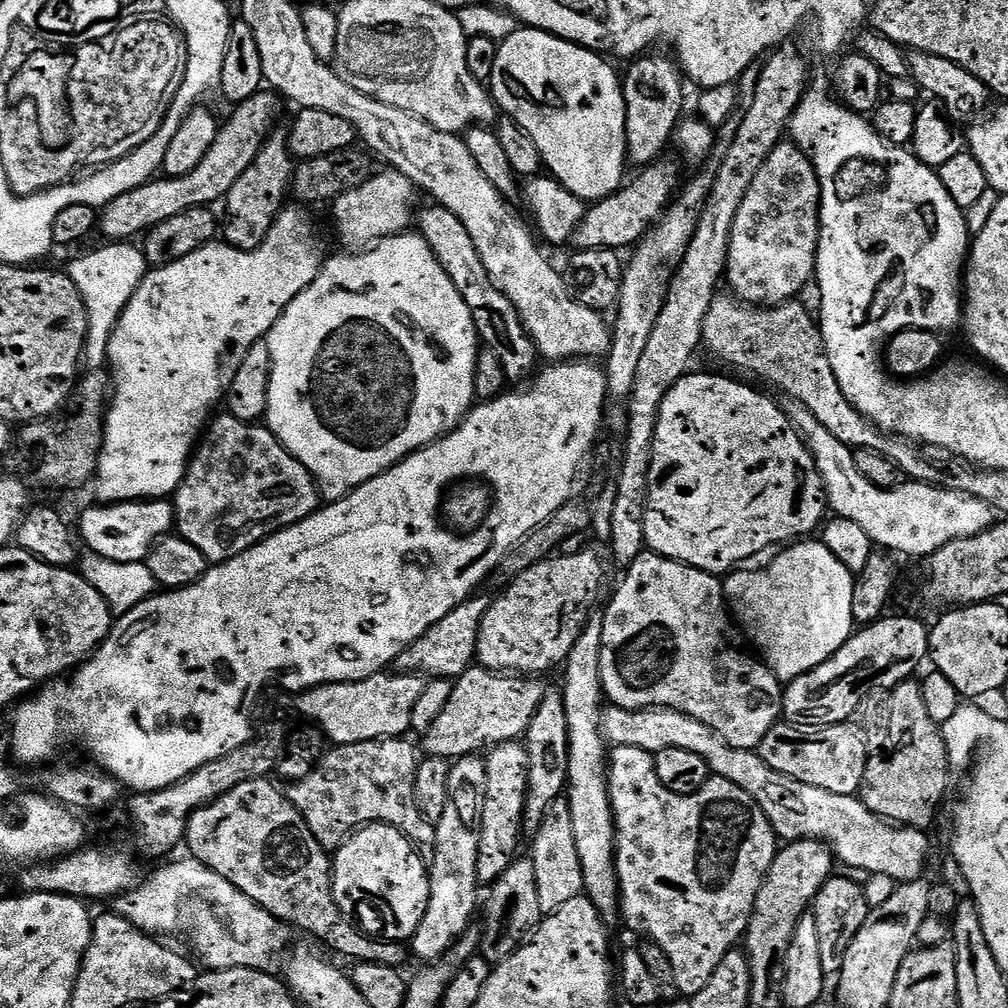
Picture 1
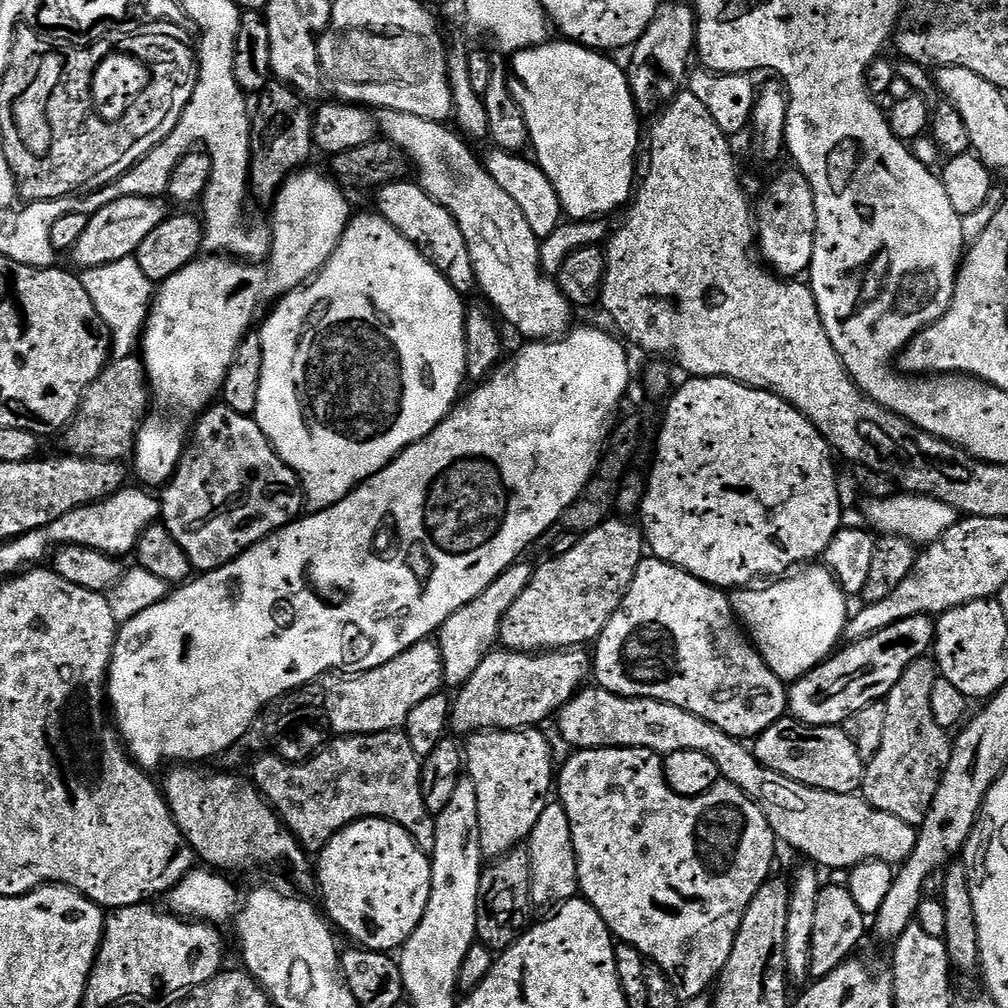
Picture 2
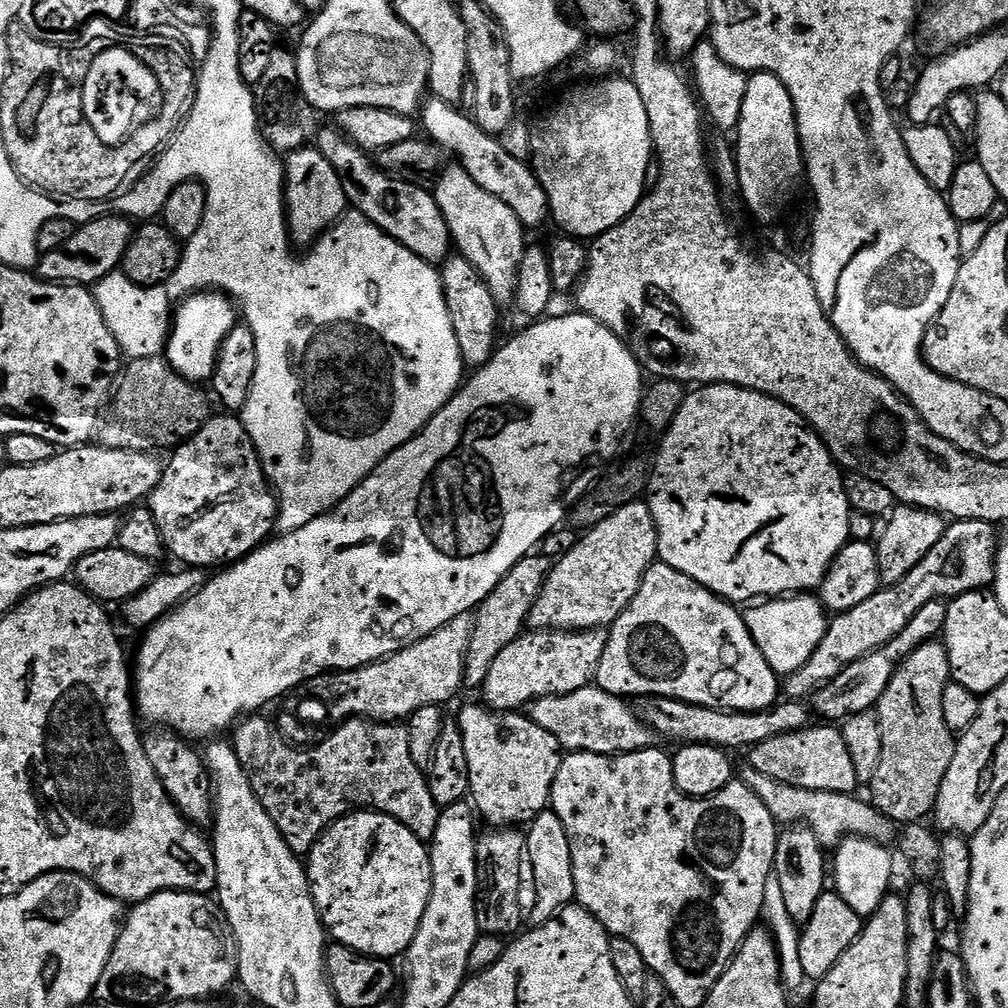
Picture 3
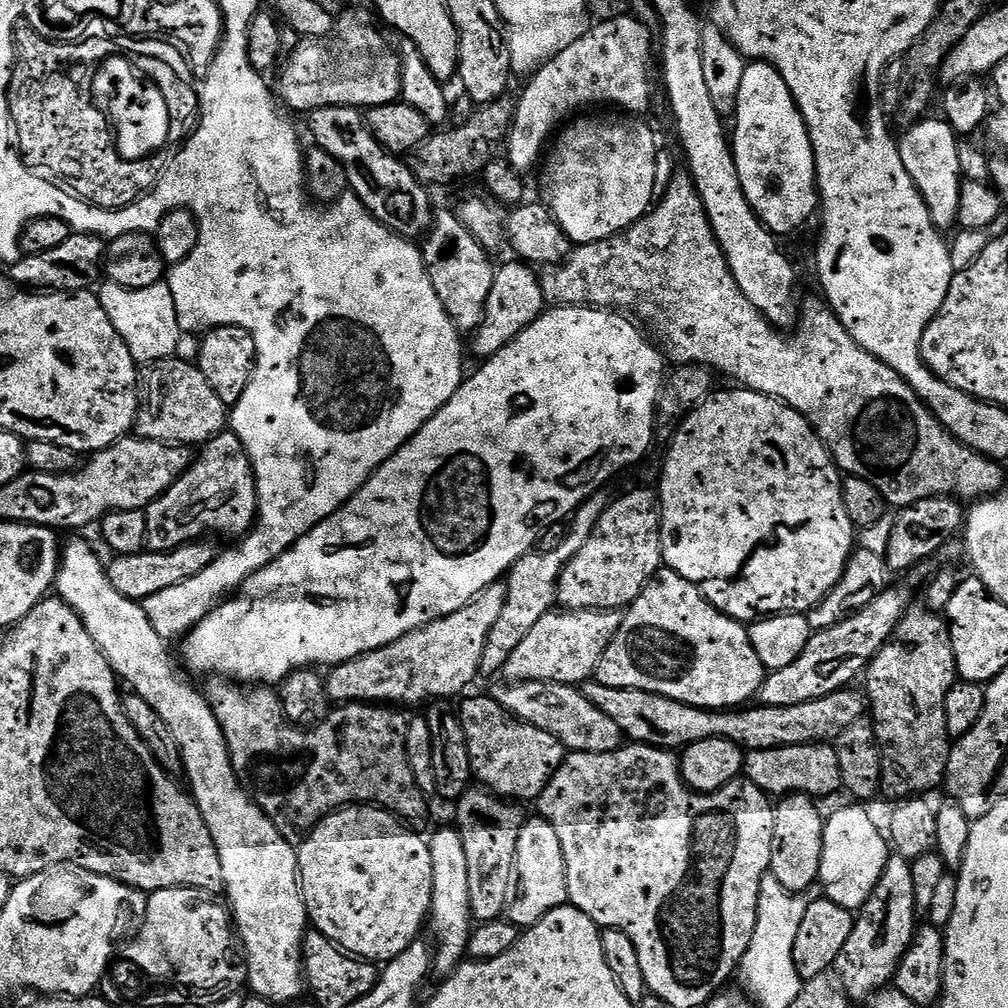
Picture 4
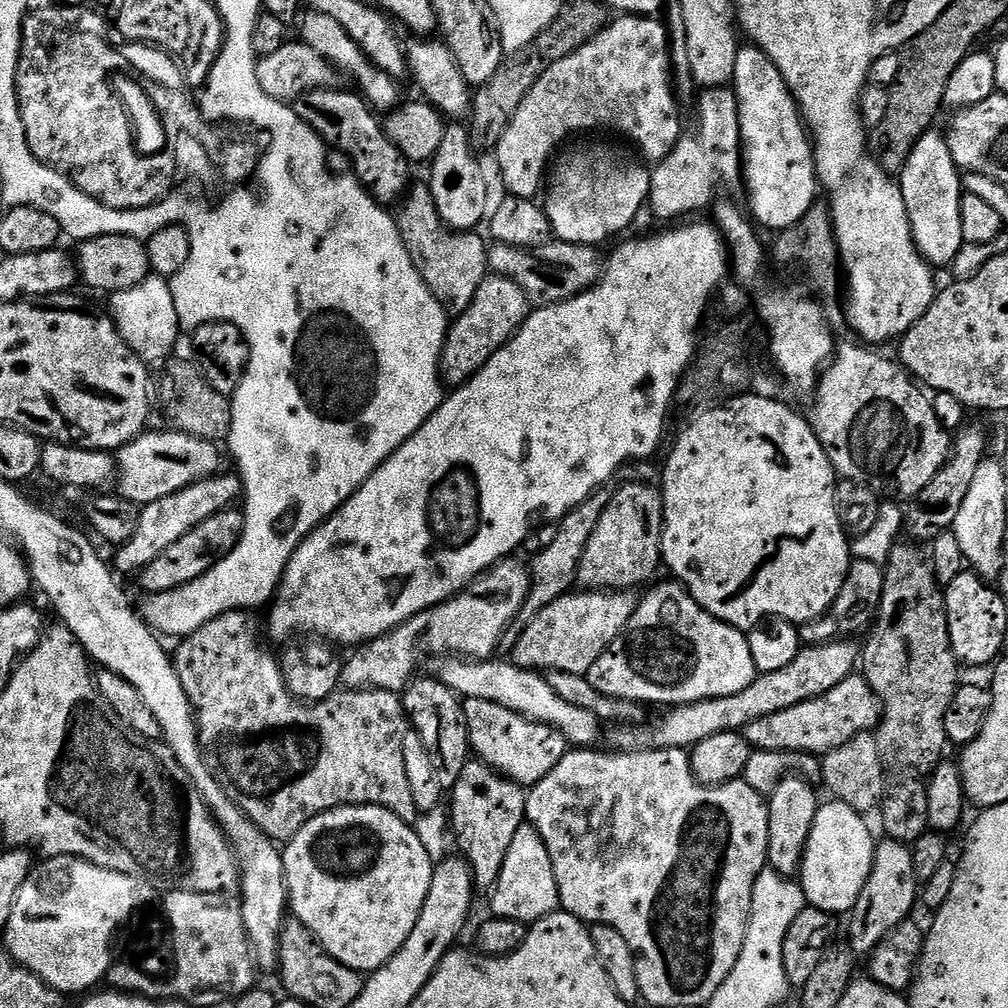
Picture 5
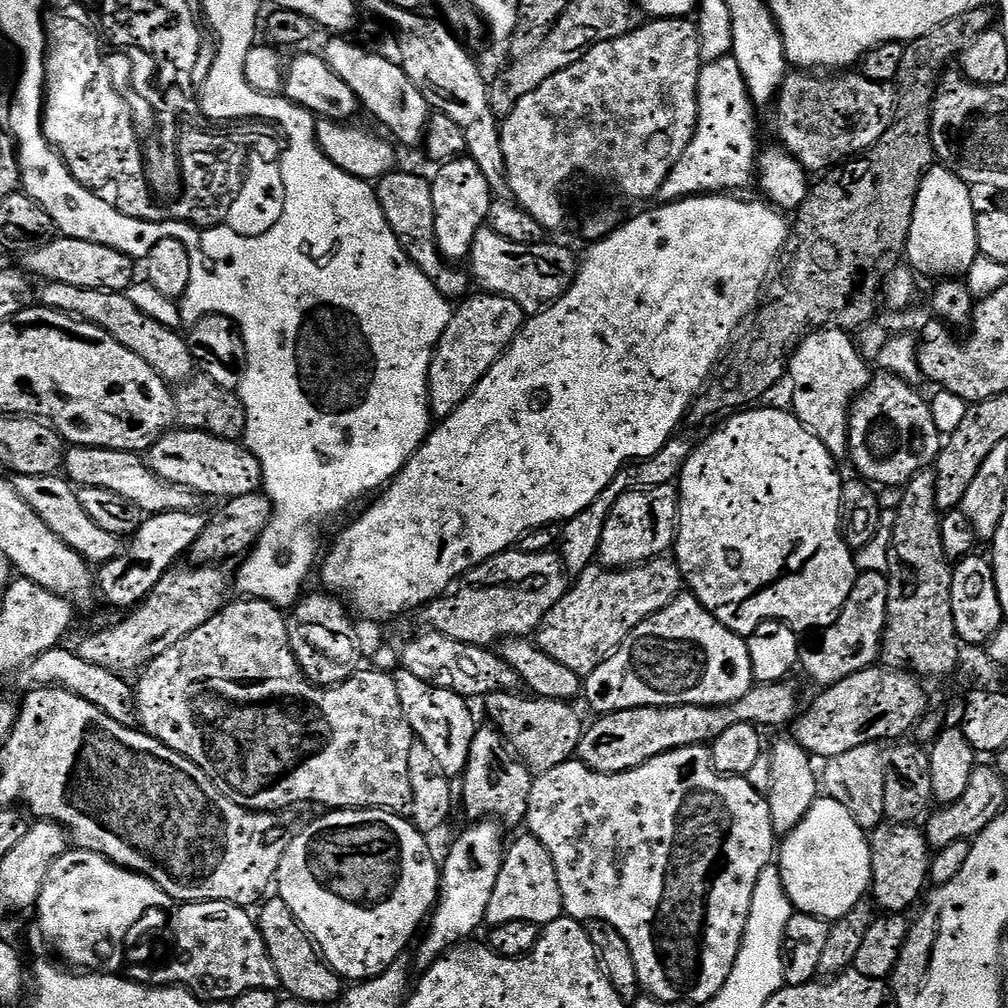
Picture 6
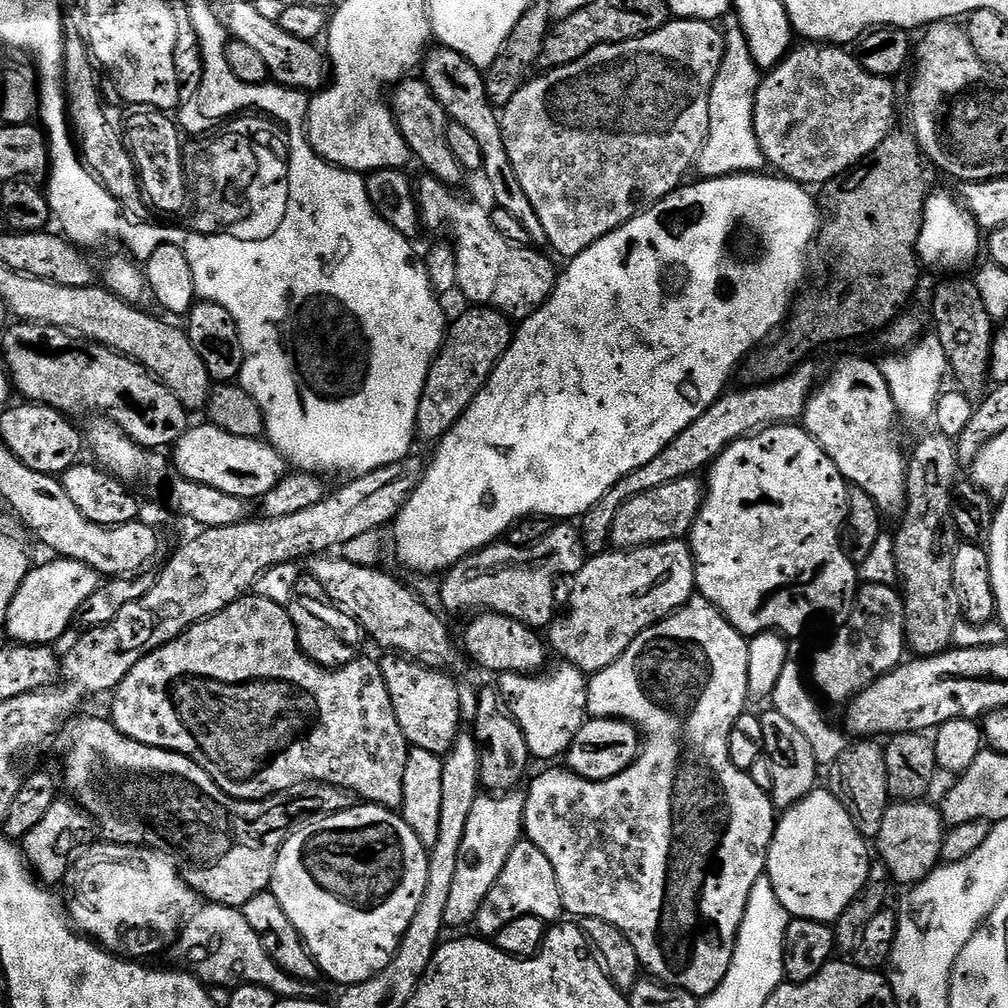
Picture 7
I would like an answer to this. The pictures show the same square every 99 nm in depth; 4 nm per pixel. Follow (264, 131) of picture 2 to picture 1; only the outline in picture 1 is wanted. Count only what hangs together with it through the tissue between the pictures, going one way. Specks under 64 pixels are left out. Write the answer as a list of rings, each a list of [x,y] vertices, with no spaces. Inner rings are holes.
[[[275,129],[265,140],[257,158],[234,182],[224,199],[226,216],[222,218],[222,238],[234,249],[249,252],[260,248],[287,201],[296,162],[288,144],[288,134],[281,130]]]

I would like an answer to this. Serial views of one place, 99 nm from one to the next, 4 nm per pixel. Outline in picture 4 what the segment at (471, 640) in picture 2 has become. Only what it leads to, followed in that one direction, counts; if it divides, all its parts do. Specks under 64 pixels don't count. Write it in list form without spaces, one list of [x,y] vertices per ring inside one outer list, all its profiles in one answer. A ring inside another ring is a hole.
[[[604,490],[593,492],[571,517],[568,536],[562,542],[562,546],[557,546],[556,549],[549,552],[533,550],[520,559],[507,573],[508,594],[502,606],[502,615],[498,617],[498,622],[494,622],[494,630],[490,630],[490,638],[486,642],[486,650],[482,654],[481,677],[499,677],[504,671],[506,662],[510,662],[510,654],[514,654],[514,650],[518,650],[522,638],[526,638],[526,634],[530,634],[530,629],[547,612],[551,612],[557,607],[556,587],[560,584],[560,575],[566,570],[570,558],[574,558],[574,554],[578,554],[578,550],[582,550],[582,546],[586,546],[586,542],[590,542],[609,503],[610,496],[607,496]]]

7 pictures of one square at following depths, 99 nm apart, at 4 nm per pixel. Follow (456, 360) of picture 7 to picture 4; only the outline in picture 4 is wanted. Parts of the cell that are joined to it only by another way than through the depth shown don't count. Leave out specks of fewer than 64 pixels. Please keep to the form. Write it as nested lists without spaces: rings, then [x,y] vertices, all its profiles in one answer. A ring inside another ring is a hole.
[[[513,260],[497,269],[494,286],[484,307],[484,320],[473,333],[472,350],[480,360],[488,359],[505,348],[522,330],[532,325],[546,308],[539,273],[528,263]]]

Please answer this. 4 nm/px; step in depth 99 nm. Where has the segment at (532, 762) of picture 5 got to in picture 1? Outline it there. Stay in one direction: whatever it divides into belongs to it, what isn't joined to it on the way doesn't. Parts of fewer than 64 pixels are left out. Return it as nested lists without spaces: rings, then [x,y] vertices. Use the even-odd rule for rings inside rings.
[[[508,740],[487,749],[483,762],[486,766],[486,794],[480,811],[476,883],[491,886],[499,876],[506,874],[506,866],[510,866],[521,851],[524,810],[528,807],[528,749],[520,740]]]

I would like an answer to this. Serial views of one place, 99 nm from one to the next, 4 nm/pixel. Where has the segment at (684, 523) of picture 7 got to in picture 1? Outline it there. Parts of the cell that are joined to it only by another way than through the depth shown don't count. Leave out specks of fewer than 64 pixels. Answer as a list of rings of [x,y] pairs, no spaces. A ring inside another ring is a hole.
[[[585,546],[578,554],[569,556],[556,554],[538,562],[538,566],[530,566],[526,574],[518,574],[518,578],[497,595],[500,597],[489,603],[478,630],[476,660],[479,667],[501,674],[544,674],[540,672],[550,671],[555,664],[556,667],[563,665],[570,650],[574,650],[574,642],[578,642],[584,623],[593,615],[595,608],[592,607],[603,588],[604,564],[592,546]]]

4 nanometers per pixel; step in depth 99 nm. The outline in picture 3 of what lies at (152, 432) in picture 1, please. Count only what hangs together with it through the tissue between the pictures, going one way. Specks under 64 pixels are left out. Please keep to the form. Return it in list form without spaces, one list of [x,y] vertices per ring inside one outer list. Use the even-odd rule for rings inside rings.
[[[315,146],[289,151],[284,160],[284,175],[286,223],[291,239],[297,245],[311,246],[349,211],[346,190],[342,190],[342,182],[334,166],[330,166],[330,162],[322,158]],[[219,290],[198,292],[195,296],[187,297],[181,304],[184,305],[175,309],[174,319],[171,321],[166,359],[178,374],[190,381],[211,381],[222,342],[238,323],[237,305]]]

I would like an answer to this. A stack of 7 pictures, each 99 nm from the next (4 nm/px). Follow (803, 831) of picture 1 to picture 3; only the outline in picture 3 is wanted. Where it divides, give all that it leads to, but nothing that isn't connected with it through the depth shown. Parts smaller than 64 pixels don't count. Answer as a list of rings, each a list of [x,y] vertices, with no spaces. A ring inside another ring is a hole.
[[[595,686],[574,690],[565,696],[547,696],[533,700],[530,718],[542,730],[550,730],[558,738],[561,749],[573,752],[593,752],[603,756],[619,756],[621,752],[640,752],[652,748],[654,733],[640,719],[627,699],[604,692]],[[745,767],[743,771],[743,784],[750,790],[754,790],[754,794],[758,794],[762,806],[770,810],[770,814],[776,821],[784,826],[806,825],[825,849],[835,849],[841,840],[850,836],[860,836],[864,840],[874,840],[877,844],[885,846],[891,845],[891,840],[893,843],[892,821],[872,807],[867,799],[855,800],[857,797],[852,794],[839,796],[833,792],[802,790],[794,786],[786,786],[774,778],[766,778],[766,774],[758,774],[758,770],[750,767]]]

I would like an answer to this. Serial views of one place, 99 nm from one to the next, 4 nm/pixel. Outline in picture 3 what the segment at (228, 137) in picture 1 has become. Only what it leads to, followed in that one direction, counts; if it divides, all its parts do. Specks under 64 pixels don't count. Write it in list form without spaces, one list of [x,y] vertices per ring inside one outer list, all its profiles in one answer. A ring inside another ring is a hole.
[[[101,214],[96,220],[79,225],[76,233],[61,248],[43,253],[38,260],[38,275],[41,280],[95,286],[121,267],[133,235],[133,221],[115,214]]]

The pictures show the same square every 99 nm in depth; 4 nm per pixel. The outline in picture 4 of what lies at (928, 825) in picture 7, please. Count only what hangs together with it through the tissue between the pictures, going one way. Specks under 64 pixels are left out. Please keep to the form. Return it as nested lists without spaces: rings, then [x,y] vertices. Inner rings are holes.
[[[897,854],[889,855],[882,878],[853,919],[850,938],[846,946],[842,946],[842,954],[838,954],[834,965],[849,1001],[867,1001],[893,983],[898,966],[912,945],[912,937],[916,935],[916,916],[918,909],[911,863]]]

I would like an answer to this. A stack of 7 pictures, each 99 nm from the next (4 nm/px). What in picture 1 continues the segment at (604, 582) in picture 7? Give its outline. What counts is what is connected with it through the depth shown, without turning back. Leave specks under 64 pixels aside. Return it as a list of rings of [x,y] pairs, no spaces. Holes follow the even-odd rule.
[[[479,666],[469,668],[455,681],[446,710],[442,710],[434,724],[423,733],[423,751],[455,762],[462,756],[483,753],[508,740],[520,740],[546,695],[546,687],[540,680],[543,679],[501,674]]]

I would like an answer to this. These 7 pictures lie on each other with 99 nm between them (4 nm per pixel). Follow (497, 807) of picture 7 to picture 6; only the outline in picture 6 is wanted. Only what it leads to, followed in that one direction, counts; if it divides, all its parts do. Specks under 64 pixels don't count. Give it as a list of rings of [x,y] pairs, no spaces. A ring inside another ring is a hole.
[[[472,822],[469,828],[448,848],[448,857],[442,860],[440,870],[440,894],[436,897],[436,906],[430,913],[430,919],[423,933],[424,941],[414,955],[417,969],[426,970],[434,961],[440,959],[449,948],[467,941],[468,936],[488,915],[490,894],[498,882],[500,867],[504,861],[506,840],[500,837],[502,828],[496,822]]]

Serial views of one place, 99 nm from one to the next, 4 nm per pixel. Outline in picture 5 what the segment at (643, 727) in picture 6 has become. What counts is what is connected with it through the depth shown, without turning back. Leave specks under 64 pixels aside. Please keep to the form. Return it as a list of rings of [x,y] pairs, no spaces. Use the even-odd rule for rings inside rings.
[[[837,638],[827,644],[813,643],[801,647],[798,658],[790,662],[790,666],[782,666],[782,670],[761,672],[746,690],[738,690],[729,696],[719,696],[709,700],[699,700],[693,704],[682,704],[667,709],[665,716],[643,726],[616,726],[608,736],[607,747],[621,752],[637,750],[663,750],[679,748],[691,750],[698,742],[706,742],[706,738],[714,738],[714,734],[723,732],[740,732],[750,722],[758,722],[770,714],[778,714],[778,710],[790,710],[790,706],[798,706],[798,702],[818,698],[826,694],[826,690],[834,690],[838,682],[857,671],[862,660],[862,648],[852,638]]]

